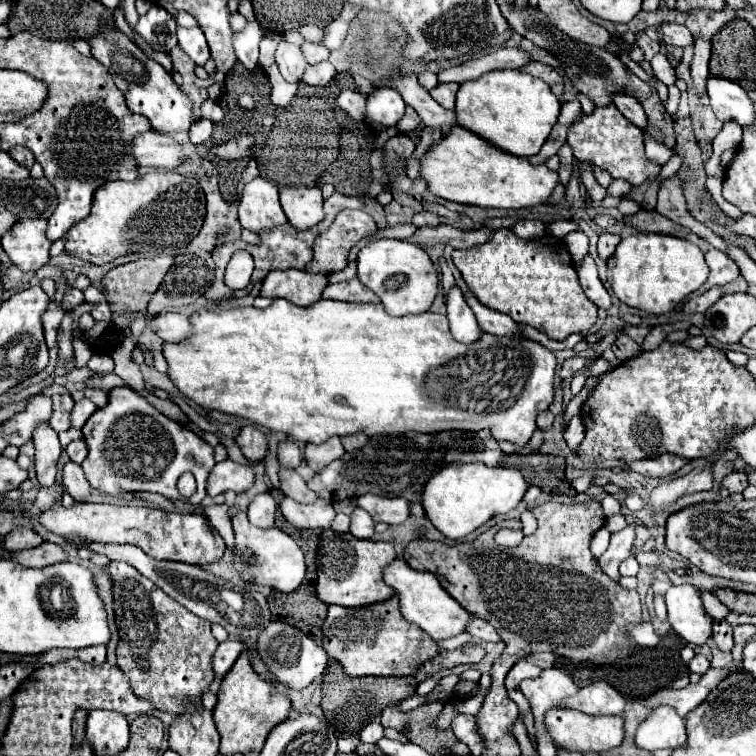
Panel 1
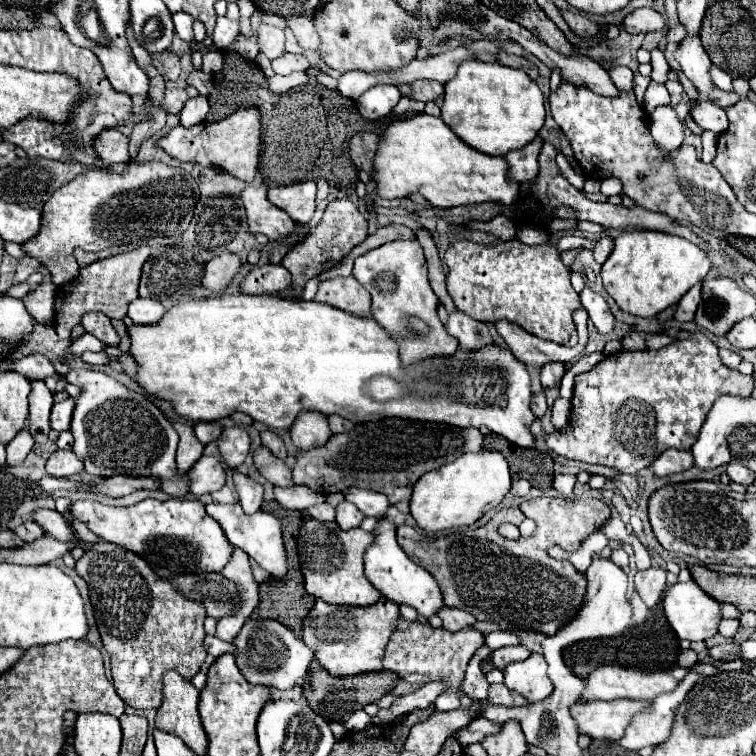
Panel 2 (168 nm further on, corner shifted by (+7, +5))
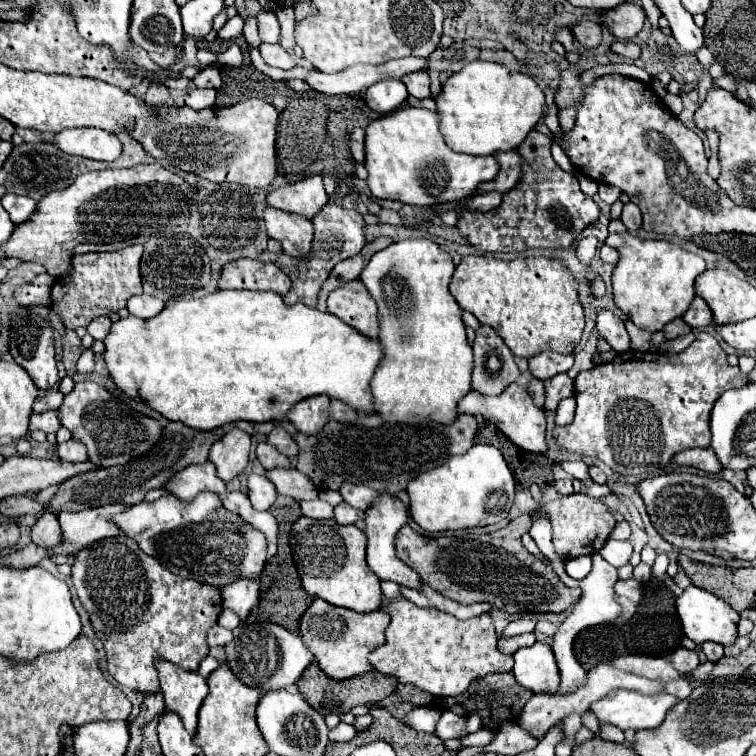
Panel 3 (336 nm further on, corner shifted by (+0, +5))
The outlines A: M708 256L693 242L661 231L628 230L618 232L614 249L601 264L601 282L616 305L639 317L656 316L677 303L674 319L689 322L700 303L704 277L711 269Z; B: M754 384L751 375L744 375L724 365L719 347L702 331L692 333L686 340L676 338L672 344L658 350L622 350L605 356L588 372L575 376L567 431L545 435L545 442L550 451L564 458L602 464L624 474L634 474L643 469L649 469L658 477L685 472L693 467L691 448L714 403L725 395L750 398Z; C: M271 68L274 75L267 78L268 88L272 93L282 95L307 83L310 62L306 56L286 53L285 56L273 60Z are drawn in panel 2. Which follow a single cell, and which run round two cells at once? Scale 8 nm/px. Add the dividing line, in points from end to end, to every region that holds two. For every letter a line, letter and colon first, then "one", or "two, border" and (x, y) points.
A: two, border (700, 283), (696, 282), (677, 303)
B: two, border (690, 451), (667, 447), (648, 468)
C: two, border (274, 73), (282, 75), (297, 71), (306, 73)

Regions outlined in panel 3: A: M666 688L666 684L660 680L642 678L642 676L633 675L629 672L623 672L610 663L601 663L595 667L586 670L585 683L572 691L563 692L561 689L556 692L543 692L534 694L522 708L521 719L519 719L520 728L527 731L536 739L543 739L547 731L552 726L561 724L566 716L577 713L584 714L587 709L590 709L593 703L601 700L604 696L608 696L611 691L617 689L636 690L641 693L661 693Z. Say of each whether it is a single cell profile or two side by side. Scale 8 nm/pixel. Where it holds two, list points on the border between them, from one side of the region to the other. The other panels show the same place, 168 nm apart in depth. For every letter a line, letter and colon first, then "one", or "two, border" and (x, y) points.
A: one

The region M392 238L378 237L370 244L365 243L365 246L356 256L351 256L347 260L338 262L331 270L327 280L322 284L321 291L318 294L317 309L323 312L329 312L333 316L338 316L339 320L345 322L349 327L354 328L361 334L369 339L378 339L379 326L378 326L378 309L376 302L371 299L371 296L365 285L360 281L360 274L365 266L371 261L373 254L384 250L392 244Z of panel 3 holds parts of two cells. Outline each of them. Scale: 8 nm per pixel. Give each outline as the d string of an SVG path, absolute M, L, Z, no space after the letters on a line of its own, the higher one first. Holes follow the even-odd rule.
M378 237L370 244L365 243L365 246L356 256L351 256L347 260L338 262L331 270L327 280L322 284L321 291L318 294L318 304L316 306L320 311L326 312L328 294L337 290L341 285L348 284L352 280L360 279L360 274L365 266L371 261L373 254L384 250L392 244L392 238Z
M360 279L352 280L341 285L337 290L328 294L327 312L338 316L345 322L369 339L378 339L378 309L376 302Z

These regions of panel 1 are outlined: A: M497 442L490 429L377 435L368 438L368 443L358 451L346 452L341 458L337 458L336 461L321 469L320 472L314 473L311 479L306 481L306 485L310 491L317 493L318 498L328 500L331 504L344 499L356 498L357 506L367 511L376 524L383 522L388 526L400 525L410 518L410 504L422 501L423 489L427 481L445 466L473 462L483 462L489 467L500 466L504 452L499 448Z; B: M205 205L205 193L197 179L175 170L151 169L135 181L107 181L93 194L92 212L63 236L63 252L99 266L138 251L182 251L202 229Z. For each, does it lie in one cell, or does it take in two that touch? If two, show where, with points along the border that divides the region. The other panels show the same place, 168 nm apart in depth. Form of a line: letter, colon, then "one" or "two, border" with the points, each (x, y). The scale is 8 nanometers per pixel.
A: two, border (355, 497), (365, 492), (373, 492), (382, 496), (398, 495), (402, 496), (409, 504)
B: one

